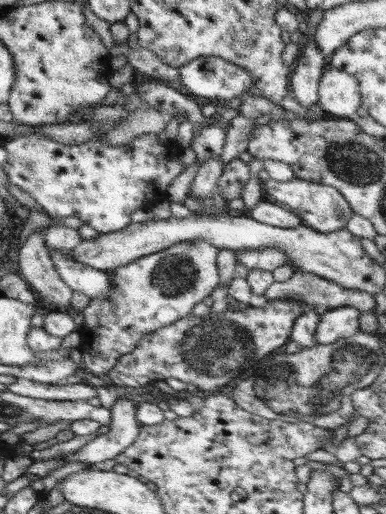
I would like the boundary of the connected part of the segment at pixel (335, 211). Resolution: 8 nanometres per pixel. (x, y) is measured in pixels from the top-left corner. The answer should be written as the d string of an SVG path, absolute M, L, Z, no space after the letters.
M295 177L290 181L274 181L274 179L269 179L265 185L264 192L266 195L270 195L274 200L288 205L286 209L290 209L290 212L294 212L297 217L303 220L304 225L313 228L318 233L328 234L343 230L346 227L346 223L355 214L350 203L344 199L342 193L336 187L308 182Z

